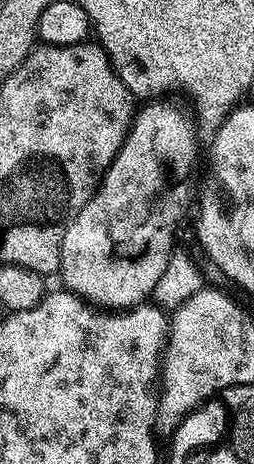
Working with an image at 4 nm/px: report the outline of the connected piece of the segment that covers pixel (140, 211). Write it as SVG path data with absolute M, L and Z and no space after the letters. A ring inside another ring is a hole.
M150 102L139 112L137 109L130 133L116 158L101 173L94 196L76 213L62 239L60 277L66 283L63 285L75 296L98 306L129 310L145 305L149 301L146 299L154 296L154 287L160 282L160 274L164 274L164 266L168 266L168 258L176 251L174 231L178 228L182 211L190 204L189 190L178 187L190 176L194 162L194 136L185 118L176 109L162 103L166 102Z

